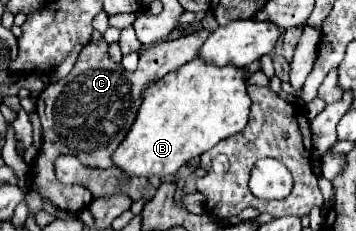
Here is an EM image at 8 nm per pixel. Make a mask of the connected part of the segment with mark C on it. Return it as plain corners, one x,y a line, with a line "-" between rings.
202,28
194,34
182,36
172,42
160,42
148,46
144,48
144,52
140,52
140,64
134,72
126,72
122,64
110,60
108,44
104,38
84,46
72,72
60,78
58,82
48,84
36,100
36,112
40,116
44,134
42,134
40,154
34,160
36,166
32,164
30,182
34,186
46,184
46,190
42,190
40,194
50,200
78,202
78,210
88,208
92,202
92,194
84,186
60,184
54,176
54,160
60,154
72,154
86,166
98,166
98,168
112,166
112,152
120,146
124,136
130,132
146,88
152,82
160,80
164,74
194,60
208,36
210,30

